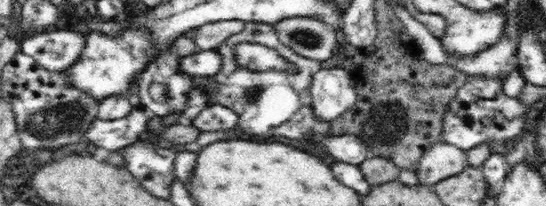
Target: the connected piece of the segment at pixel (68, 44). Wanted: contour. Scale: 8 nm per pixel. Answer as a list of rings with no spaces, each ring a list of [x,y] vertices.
[[[73,29],[46,31],[28,36],[20,43],[20,52],[34,58],[51,72],[69,69],[86,48],[87,33]]]

